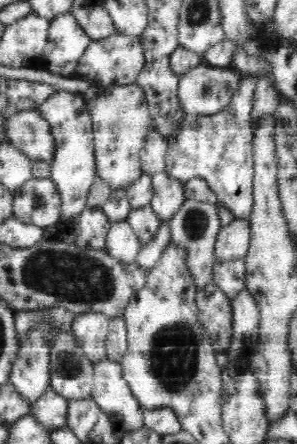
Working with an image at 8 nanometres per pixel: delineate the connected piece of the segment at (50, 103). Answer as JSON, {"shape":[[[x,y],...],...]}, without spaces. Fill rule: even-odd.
{"shape":[[[56,91],[44,101],[38,111],[50,125],[57,146],[57,153],[51,161],[51,178],[61,197],[60,221],[69,223],[87,207],[88,193],[97,177],[92,119],[87,111],[83,95],[76,92]]]}

